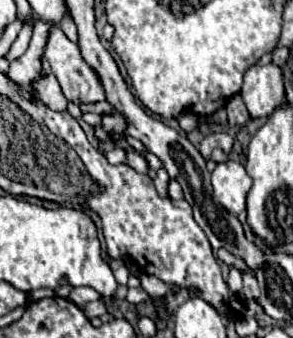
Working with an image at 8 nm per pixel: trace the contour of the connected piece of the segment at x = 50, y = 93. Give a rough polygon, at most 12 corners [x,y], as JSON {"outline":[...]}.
{"outline":[[52,75],[38,79],[42,103],[52,111],[66,111],[68,101]]}

